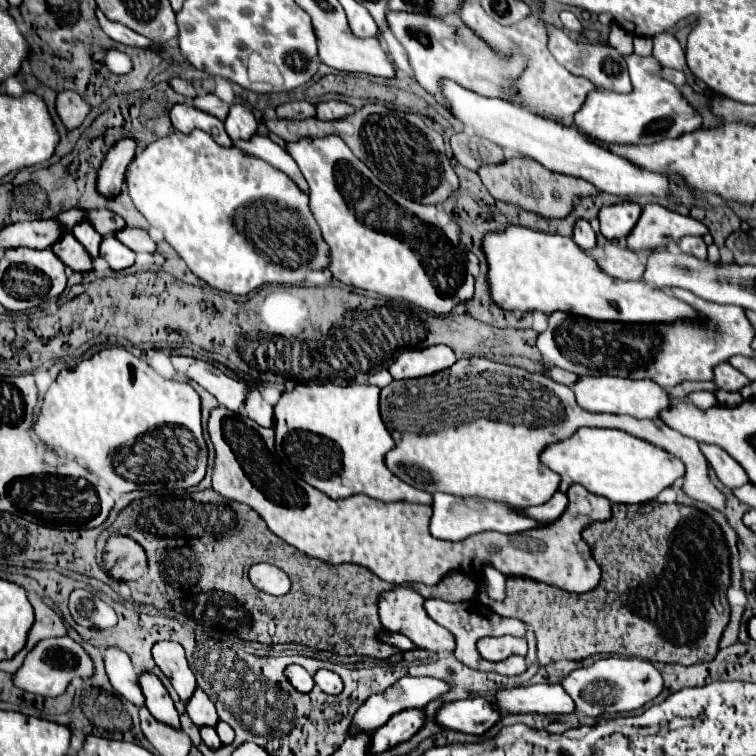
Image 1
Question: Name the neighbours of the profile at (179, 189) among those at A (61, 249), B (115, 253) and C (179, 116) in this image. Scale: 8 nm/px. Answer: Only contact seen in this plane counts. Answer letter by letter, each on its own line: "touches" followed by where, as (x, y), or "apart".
A: apart
B: apart
C: touches (205, 133)

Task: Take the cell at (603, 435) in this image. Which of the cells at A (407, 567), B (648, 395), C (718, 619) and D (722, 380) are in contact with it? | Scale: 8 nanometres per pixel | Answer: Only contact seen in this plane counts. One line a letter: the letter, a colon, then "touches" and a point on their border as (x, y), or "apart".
A: touches (591, 492)
B: apart
C: touches (631, 504)
D: apart

